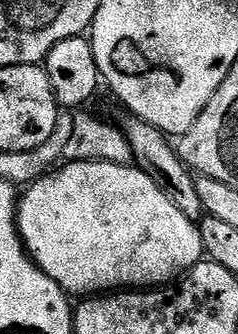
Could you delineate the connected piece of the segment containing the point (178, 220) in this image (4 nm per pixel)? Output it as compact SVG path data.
M78 161L61 164L57 173L49 177L40 177L28 190L23 190L18 201L18 212L16 215L16 227L20 234L20 240L32 262L37 268L56 281L61 289L69 295L84 293L80 295L104 295L109 291L147 291L157 287L167 286L175 282L181 275L187 274L205 256L204 244L200 238L200 230L182 211L178 211L176 204L172 202L171 196L158 184L155 177L145 173L139 167L129 165L115 165L114 162L106 161Z

